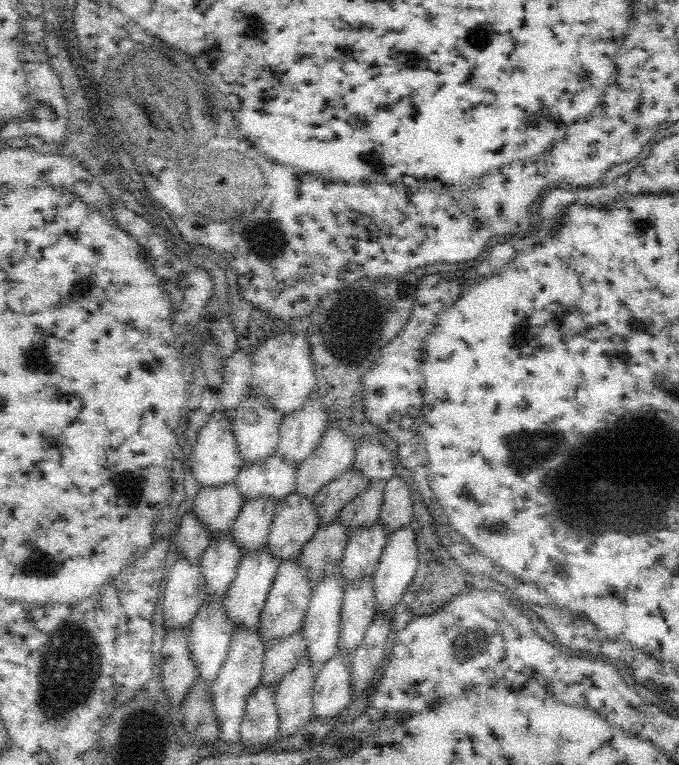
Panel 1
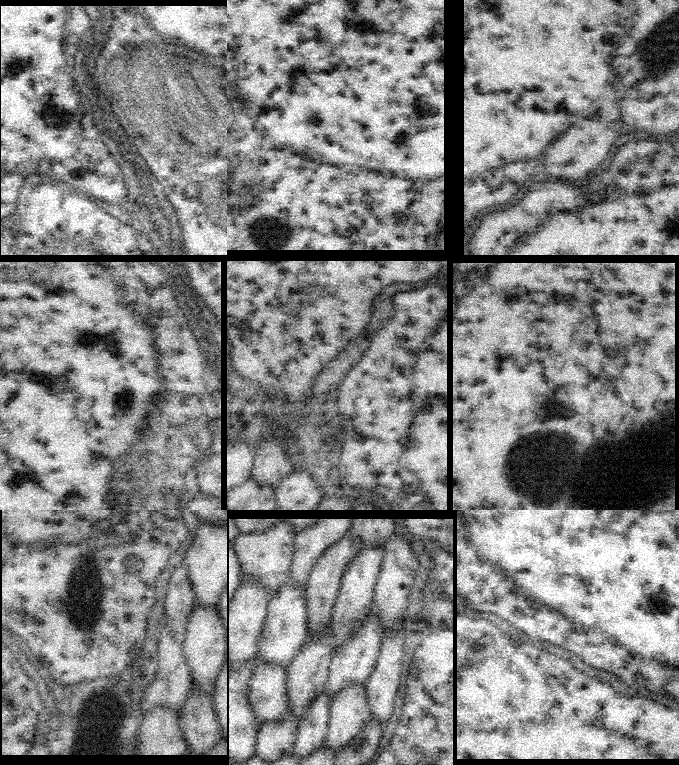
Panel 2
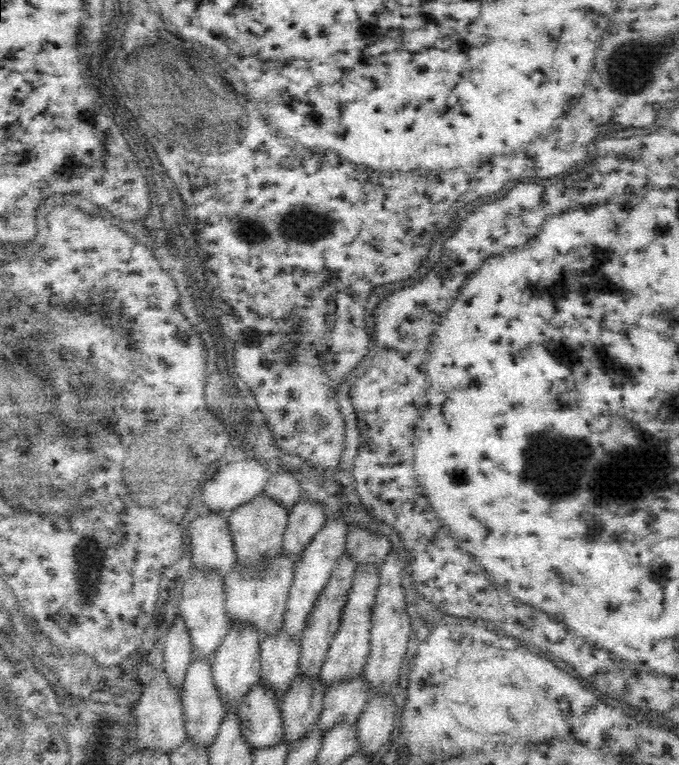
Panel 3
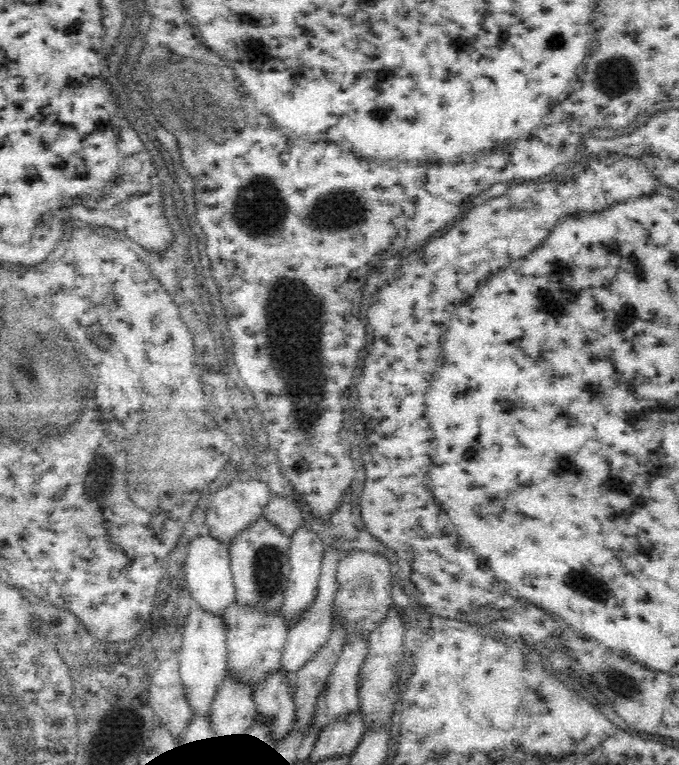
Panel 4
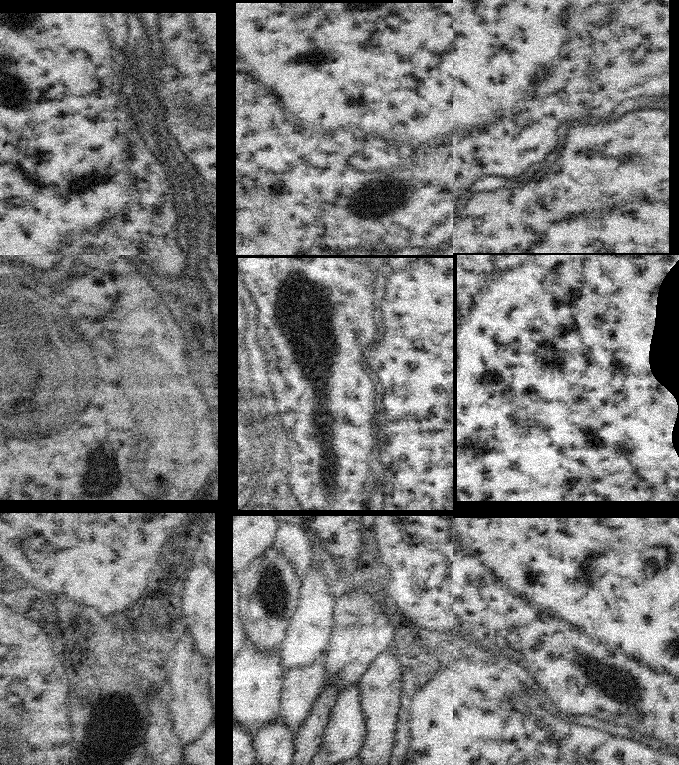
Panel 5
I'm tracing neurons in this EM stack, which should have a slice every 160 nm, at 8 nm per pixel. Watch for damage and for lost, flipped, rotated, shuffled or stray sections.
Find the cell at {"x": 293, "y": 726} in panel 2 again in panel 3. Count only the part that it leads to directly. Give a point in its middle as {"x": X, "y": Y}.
{"x": 267, "y": 763}

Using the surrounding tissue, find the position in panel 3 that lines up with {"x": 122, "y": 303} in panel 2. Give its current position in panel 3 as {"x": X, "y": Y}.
{"x": 128, "y": 296}

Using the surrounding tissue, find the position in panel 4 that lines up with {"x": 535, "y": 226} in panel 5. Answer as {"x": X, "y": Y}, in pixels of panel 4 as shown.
{"x": 545, "y": 229}

